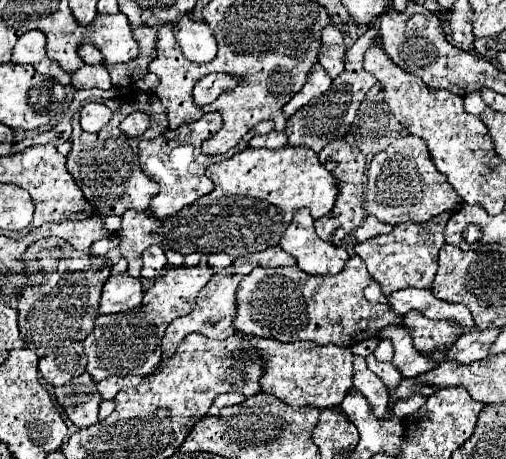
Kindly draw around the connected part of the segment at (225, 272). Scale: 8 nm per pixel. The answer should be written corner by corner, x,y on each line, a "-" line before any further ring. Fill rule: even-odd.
276,245
276,247
268,247
260,253
250,253
246,257
236,257
234,263
226,269
222,269
220,273
212,275
210,281
202,287
202,291
198,293
198,301
196,301
196,307
192,309
192,313
184,315
184,317
178,317
174,319
164,337
162,337
162,359
170,359
174,355
174,349
182,343
182,339
190,333
202,333
210,339
226,339
228,335
234,333
234,325
232,325
232,317
236,315
236,299
234,299
234,293
236,293
236,287
240,283
240,279
250,273
250,267
286,267
286,265
296,265
296,259
292,255
286,255
286,251

